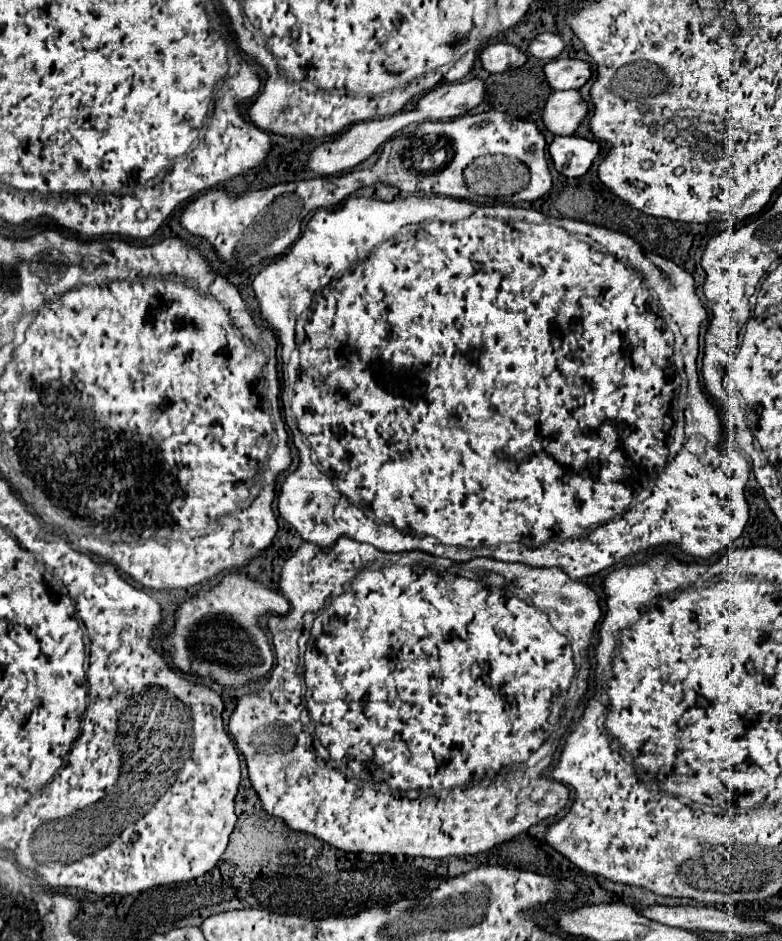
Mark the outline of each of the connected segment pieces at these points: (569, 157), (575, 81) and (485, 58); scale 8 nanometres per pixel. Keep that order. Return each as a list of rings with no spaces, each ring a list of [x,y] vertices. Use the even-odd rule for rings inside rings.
[[[559,136],[551,142],[549,154],[559,174],[567,178],[583,176],[599,154],[599,144],[577,136]]]
[[[559,58],[545,64],[543,74],[551,90],[573,90],[573,88],[581,88],[589,80],[591,70],[589,64],[583,60]]]
[[[497,42],[497,44],[489,44],[479,52],[479,62],[481,68],[487,70],[489,74],[495,72],[505,72],[509,68],[517,68],[521,64],[525,64],[527,54],[519,52],[515,46],[505,44],[505,42]]]

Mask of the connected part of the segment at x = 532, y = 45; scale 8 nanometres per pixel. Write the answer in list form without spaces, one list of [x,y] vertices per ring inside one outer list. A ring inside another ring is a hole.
[[[545,32],[545,34],[535,36],[535,38],[529,42],[527,52],[529,52],[531,56],[539,58],[539,60],[553,60],[553,58],[557,58],[557,56],[563,52],[563,48],[565,48],[565,44],[563,44],[563,40],[559,38],[559,34],[549,34],[549,32]]]

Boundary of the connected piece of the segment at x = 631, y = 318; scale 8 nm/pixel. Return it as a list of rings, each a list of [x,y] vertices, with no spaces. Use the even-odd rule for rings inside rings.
[[[349,196],[349,198],[347,198],[347,200],[345,200],[345,202],[343,202],[343,204],[341,204],[341,206],[339,206],[339,208],[337,208],[337,210],[325,210],[325,208],[323,208],[323,210],[317,210],[317,212],[315,212],[315,214],[313,214],[313,218],[311,218],[311,220],[309,220],[309,222],[307,222],[307,228],[305,228],[305,232],[303,232],[303,234],[301,234],[301,238],[299,238],[299,240],[297,240],[297,242],[295,242],[295,244],[293,244],[293,246],[291,246],[291,248],[289,248],[289,252],[285,252],[285,254],[283,254],[283,256],[279,256],[279,258],[275,258],[275,260],[273,260],[273,262],[271,262],[271,264],[267,264],[267,266],[265,266],[265,268],[263,268],[263,270],[261,270],[261,272],[259,272],[259,274],[257,274],[257,276],[255,276],[255,280],[253,280],[253,290],[255,290],[255,296],[257,296],[257,302],[259,302],[259,318],[261,318],[261,324],[263,324],[263,326],[267,326],[267,328],[271,328],[271,330],[275,330],[275,332],[277,332],[277,338],[279,338],[279,344],[281,344],[281,354],[282,354],[282,361],[283,361],[283,376],[284,376],[284,367],[285,367],[285,366],[287,366],[287,364],[289,364],[289,361],[290,361],[290,357],[291,357],[291,354],[292,354],[292,352],[293,352],[293,351],[294,351],[294,350],[295,350],[295,349],[297,349],[297,350],[299,350],[299,370],[297,370],[297,380],[295,380],[295,384],[293,384],[293,398],[291,398],[291,410],[293,410],[293,414],[295,414],[295,418],[297,418],[297,426],[299,426],[299,430],[301,430],[301,432],[299,432],[299,430],[297,430],[297,428],[293,428],[293,430],[291,430],[291,440],[293,440],[293,446],[295,446],[295,448],[297,448],[297,454],[299,454],[299,466],[297,466],[297,470],[293,470],[293,472],[289,472],[289,474],[287,474],[287,478],[285,478],[285,480],[283,480],[283,484],[281,484],[281,490],[279,490],[279,498],[277,498],[277,508],[279,508],[279,514],[281,514],[281,518],[285,518],[285,520],[287,520],[287,522],[289,522],[289,524],[291,524],[291,526],[293,526],[293,528],[295,528],[295,532],[297,532],[297,534],[299,534],[299,536],[301,536],[301,540],[305,540],[305,542],[311,542],[311,544],[317,544],[317,546],[319,546],[319,548],[321,548],[321,550],[325,550],[325,552],[327,552],[327,550],[329,550],[329,548],[333,548],[333,546],[335,546],[335,542],[337,542],[337,540],[339,540],[339,538],[341,538],[341,536],[347,536],[347,538],[353,538],[353,540],[357,540],[357,542],[365,542],[365,544],[373,544],[373,546],[375,546],[375,548],[379,548],[379,550],[381,550],[381,552],[411,552],[411,550],[419,550],[419,552],[429,552],[429,554],[431,554],[431,556],[439,556],[439,558],[449,558],[449,560],[453,560],[453,562],[467,562],[467,560],[473,560],[473,558],[479,558],[479,556],[485,556],[485,558],[493,558],[493,560],[501,560],[501,562],[521,562],[521,564],[527,564],[527,566],[531,566],[531,568],[553,568],[553,566],[557,566],[557,568],[561,568],[561,570],[565,570],[565,572],[567,572],[567,576],[569,576],[569,578],[573,578],[573,580],[581,580],[581,578],[585,578],[585,576],[591,576],[591,574],[597,574],[597,572],[601,572],[601,570],[605,570],[605,568],[609,568],[609,566],[613,566],[613,564],[617,564],[617,562],[621,562],[621,560],[625,560],[625,558],[629,558],[629,556],[635,556],[635,554],[639,554],[639,552],[643,552],[643,550],[647,550],[647,548],[653,548],[653,546],[659,546],[659,544],[669,544],[669,542],[671,542],[671,544],[679,544],[679,546],[681,546],[681,548],[683,548],[683,550],[685,550],[685,552],[687,552],[687,554],[691,554],[691,556],[695,556],[695,558],[709,558],[709,556],[713,556],[713,554],[717,554],[717,552],[719,552],[719,550],[723,550],[723,549],[726,549],[726,548],[727,548],[727,547],[728,547],[728,546],[729,546],[729,545],[730,545],[730,544],[731,544],[731,543],[733,543],[733,540],[737,540],[737,538],[739,538],[739,536],[741,536],[741,532],[743,532],[743,528],[745,528],[745,524],[747,524],[747,520],[749,520],[749,506],[747,506],[747,500],[745,500],[745,494],[743,494],[743,490],[745,490],[745,484],[747,484],[747,478],[749,478],[749,464],[747,464],[747,462],[745,462],[745,458],[743,458],[743,456],[741,456],[741,454],[739,454],[739,452],[737,452],[737,450],[725,450],[725,452],[723,452],[723,450],[719,450],[719,446],[721,446],[721,440],[723,440],[723,428],[721,428],[721,420],[719,420],[719,414],[717,414],[717,410],[715,410],[715,406],[713,406],[713,404],[711,404],[711,402],[709,402],[709,400],[707,400],[707,398],[705,398],[705,394],[703,394],[703,392],[701,392],[701,386],[699,386],[699,376],[698,376],[698,373],[697,373],[697,362],[695,362],[695,360],[697,360],[697,354],[699,354],[699,328],[701,328],[701,322],[703,322],[703,320],[705,320],[705,318],[707,318],[707,312],[705,312],[705,308],[703,308],[703,306],[701,306],[701,302],[699,302],[699,298],[697,298],[697,296],[695,296],[695,288],[693,288],[693,276],[691,276],[691,274],[689,274],[689,272],[685,272],[685,270],[683,270],[683,268],[679,268],[679,266],[677,266],[677,264],[675,264],[675,262],[671,262],[671,260],[665,260],[665,258],[661,258],[661,256],[657,256],[657,254],[647,254],[647,252],[645,252],[645,250],[643,250],[643,248],[641,248],[641,246],[639,246],[639,244],[637,244],[637,242],[635,242],[635,240],[633,240],[633,239],[632,239],[632,238],[629,238],[629,236],[625,236],[625,234],[619,234],[619,232],[616,232],[616,231],[614,231],[614,230],[611,230],[611,229],[608,229],[608,228],[605,228],[605,227],[603,227],[603,226],[598,226],[598,225],[595,225],[595,224],[590,224],[590,223],[587,223],[587,222],[583,222],[583,221],[578,221],[578,220],[567,220],[567,218],[556,218],[556,217],[553,217],[553,218],[549,218],[549,216],[547,216],[547,218],[545,218],[545,216],[547,216],[547,215],[544,215],[544,214],[542,214],[542,213],[541,213],[541,212],[539,212],[539,211],[536,211],[536,210],[533,210],[533,209],[530,209],[530,208],[528,208],[528,209],[527,209],[527,208],[524,208],[524,207],[521,207],[521,206],[520,206],[520,207],[517,207],[517,206],[471,206],[471,204],[467,204],[467,202],[463,202],[463,200],[451,200],[451,198],[443,198],[443,196],[405,196],[405,198],[401,198],[401,200],[391,200],[391,202],[385,202],[385,200],[375,200],[375,198],[359,198],[359,196]],[[651,290],[655,290],[655,294],[657,294],[657,298],[659,298],[659,302],[661,302],[661,306],[663,306],[663,308],[665,308],[665,310],[667,310],[667,312],[669,312],[669,314],[671,314],[671,316],[673,316],[673,320],[675,320],[675,322],[677,322],[677,324],[679,324],[679,330],[681,330],[681,336],[683,336],[683,338],[685,338],[685,344],[683,344],[683,360],[685,360],[685,372],[687,372],[687,378],[689,378],[689,398],[687,398],[687,402],[689,402],[689,408],[687,408],[687,410],[685,410],[685,440],[684,440],[684,444],[683,444],[683,446],[682,446],[682,448],[681,448],[681,452],[679,452],[679,454],[677,454],[677,456],[675,456],[675,458],[673,458],[673,462],[669,462],[669,464],[667,464],[667,466],[665,466],[665,462],[667,462],[667,456],[669,456],[669,448],[667,448],[667,446],[669,446],[669,440],[671,440],[671,442],[673,442],[673,436],[675,436],[675,416],[673,416],[673,406],[675,406],[675,398],[677,398],[677,394],[679,394],[679,384],[681,384],[681,378],[679,378],[679,376],[677,376],[677,370],[675,370],[675,364],[673,364],[673,354],[675,354],[675,346],[673,346],[673,336],[675,336],[675,334],[673,334],[673,332],[671,332],[671,330],[669,330],[669,326],[667,326],[667,322],[665,322],[665,318],[663,318],[663,312],[661,312],[661,306],[659,306],[659,308],[657,308],[657,300],[655,300],[655,296],[653,296],[653,292],[651,292]],[[300,316],[305,316],[305,318],[306,318],[306,322],[305,322],[305,326],[304,326],[304,330],[305,330],[305,338],[304,338],[304,340],[303,340],[303,343],[301,343],[301,344],[299,344],[299,345],[298,345],[298,344],[297,344],[297,338],[296,338],[296,324],[297,324],[297,320],[298,320],[298,318],[299,318],[299,317],[300,317]],[[311,450],[313,450],[313,452],[315,452],[315,456],[317,456],[317,464],[319,464],[319,468],[321,468],[321,470],[319,470],[319,468],[317,468],[317,466],[315,466],[315,464],[313,464],[313,462],[311,462]]]

